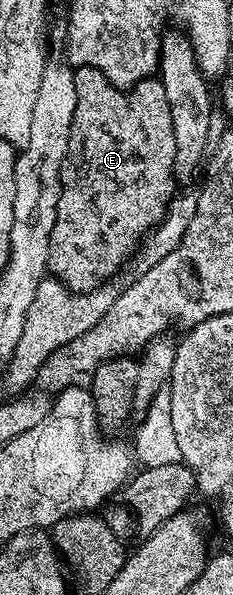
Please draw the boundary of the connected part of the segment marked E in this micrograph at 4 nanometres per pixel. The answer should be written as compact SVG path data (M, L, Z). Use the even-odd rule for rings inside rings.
M77 66L73 69L74 92L76 107L72 117L72 127L68 137L68 155L64 158L64 167L60 169L60 195L58 196L58 216L54 220L54 232L50 232L50 248L48 249L47 273L64 283L73 291L89 291L97 286L103 286L120 270L124 261L131 259L137 253L138 247L146 235L160 225L166 216L168 205L172 202L178 190L174 172L174 123L170 121L170 104L166 100L166 88L160 83L159 77L144 78L138 84L127 88L110 84L98 68Z

